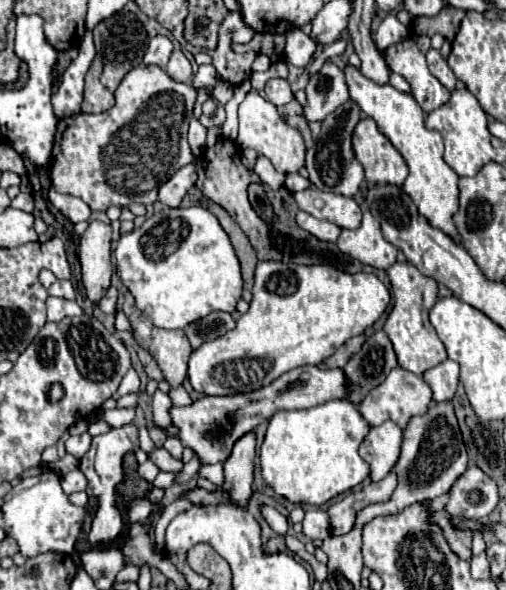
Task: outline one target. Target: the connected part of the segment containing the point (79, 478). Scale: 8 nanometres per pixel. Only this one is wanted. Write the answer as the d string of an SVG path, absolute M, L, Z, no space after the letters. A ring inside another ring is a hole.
M74 469L74 471L66 473L62 477L62 489L64 489L66 495L72 495L76 491L84 491L86 489L86 477L84 477L84 473L80 469Z

